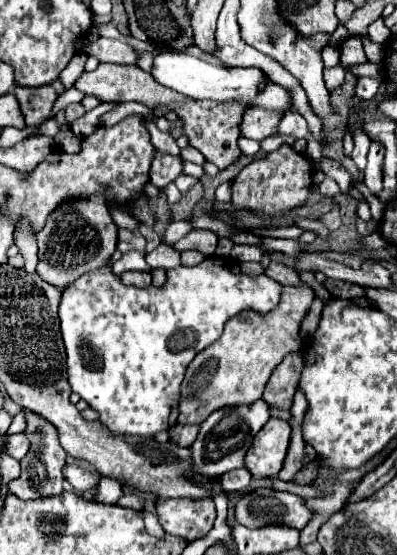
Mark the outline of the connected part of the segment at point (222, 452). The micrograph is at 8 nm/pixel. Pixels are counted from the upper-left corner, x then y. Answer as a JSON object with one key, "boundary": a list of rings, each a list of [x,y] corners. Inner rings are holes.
{"boundary":[[[257,400],[247,406],[225,406],[223,410],[215,410],[215,414],[209,414],[207,420],[201,422],[201,430],[197,440],[193,442],[193,478],[199,482],[207,482],[211,478],[217,478],[229,470],[243,468],[243,458],[247,454],[247,446],[251,446],[255,434],[263,428],[267,422],[267,402]]]}

